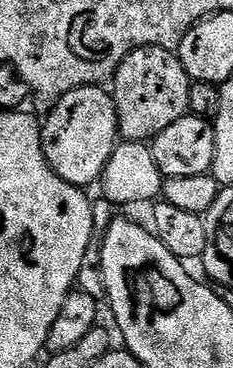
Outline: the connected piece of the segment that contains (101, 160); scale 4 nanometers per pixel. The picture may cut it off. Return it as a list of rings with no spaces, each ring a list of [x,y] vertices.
[[[81,86],[62,98],[45,115],[42,127],[44,156],[53,170],[68,184],[90,188],[102,177],[104,168],[120,141],[118,109],[109,89],[102,86]]]

